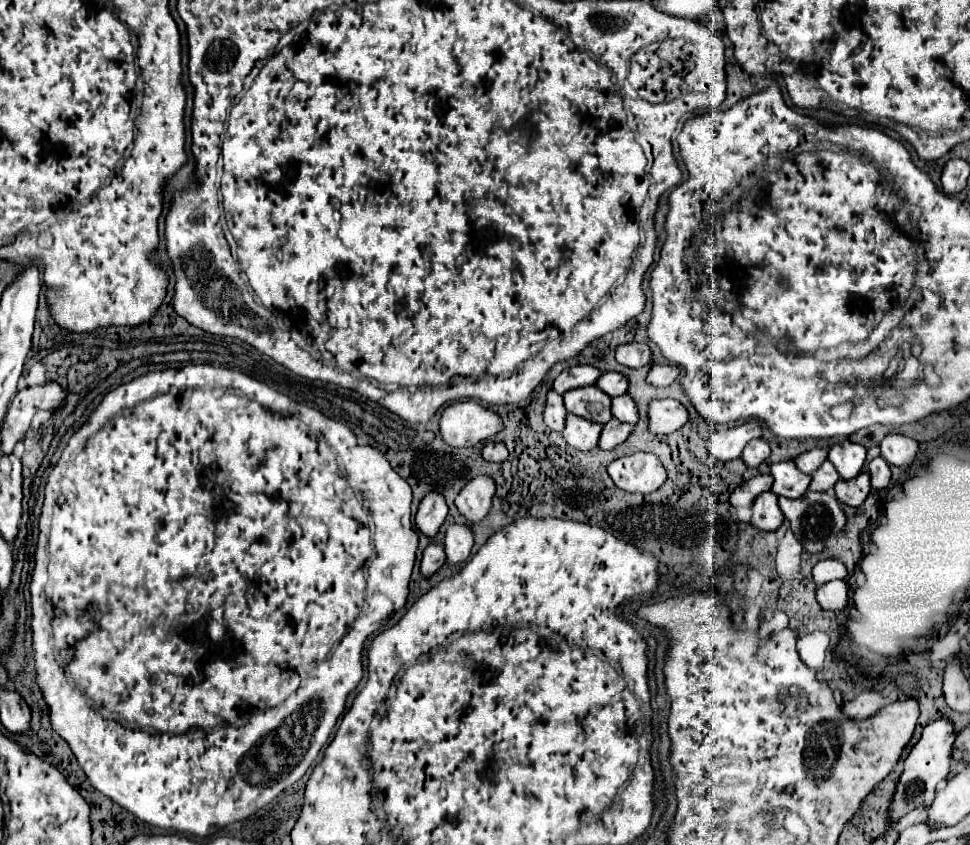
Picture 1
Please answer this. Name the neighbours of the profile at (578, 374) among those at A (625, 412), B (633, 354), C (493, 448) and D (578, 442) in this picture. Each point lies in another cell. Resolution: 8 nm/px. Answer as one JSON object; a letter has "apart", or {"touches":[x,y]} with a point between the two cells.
{"A":"apart","B":"apart","C":"apart","D":"apart"}

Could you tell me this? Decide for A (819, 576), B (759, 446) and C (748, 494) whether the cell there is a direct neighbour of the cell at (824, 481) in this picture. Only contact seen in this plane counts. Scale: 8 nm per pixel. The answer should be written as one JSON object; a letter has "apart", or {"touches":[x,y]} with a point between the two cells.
{"A":"apart","B":"apart","C":"apart"}

